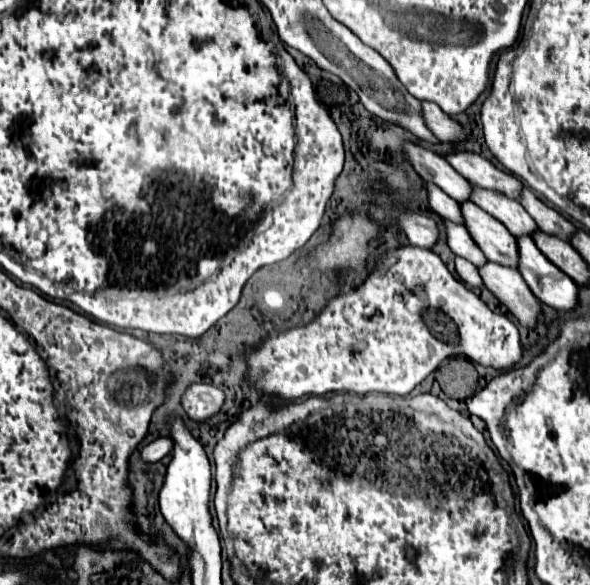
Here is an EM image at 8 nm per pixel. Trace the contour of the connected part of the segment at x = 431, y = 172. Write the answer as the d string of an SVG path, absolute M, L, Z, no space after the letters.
M406 143L404 151L412 167L424 181L438 185L446 191L446 195L450 195L458 203L470 201L470 189L474 189L474 185L468 179L464 179L456 169L452 169L452 165L444 157L414 143Z

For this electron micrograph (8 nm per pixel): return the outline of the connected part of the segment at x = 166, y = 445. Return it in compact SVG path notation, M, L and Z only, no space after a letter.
M160 437L142 449L142 459L154 463L154 461L160 461L162 457L166 457L172 449L174 449L174 441L170 441L170 437Z

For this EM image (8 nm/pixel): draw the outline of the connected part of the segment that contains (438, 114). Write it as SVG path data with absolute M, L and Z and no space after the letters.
M424 101L422 107L424 107L424 117L426 117L428 127L432 129L432 133L440 141L446 141L446 143L462 143L462 141L468 139L464 127L454 117L446 115L436 103Z

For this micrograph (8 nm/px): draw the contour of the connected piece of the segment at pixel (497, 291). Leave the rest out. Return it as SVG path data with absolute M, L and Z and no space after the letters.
M488 261L478 271L486 289L496 295L502 305L506 305L520 325L526 329L534 329L538 325L542 315L540 301L534 297L534 293L530 293L530 287L516 269Z

